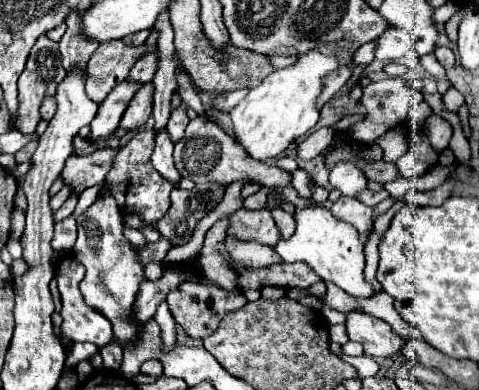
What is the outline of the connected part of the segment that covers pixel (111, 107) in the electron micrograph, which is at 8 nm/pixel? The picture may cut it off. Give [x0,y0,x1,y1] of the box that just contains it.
[86,81,138,149]

